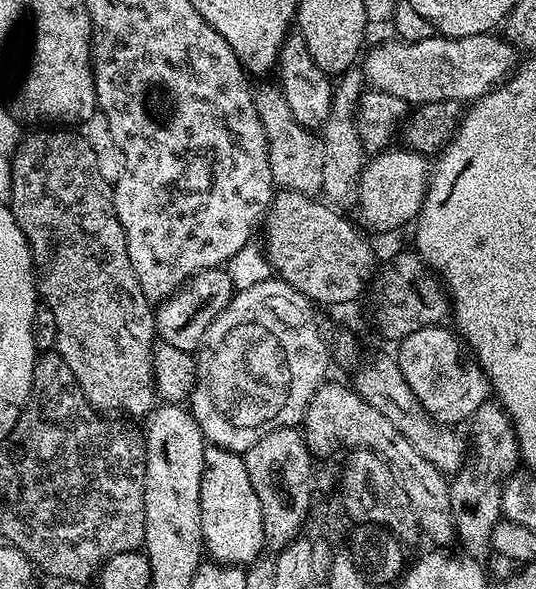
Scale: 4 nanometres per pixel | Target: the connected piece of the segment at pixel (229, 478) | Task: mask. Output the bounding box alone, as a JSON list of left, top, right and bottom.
[201,448,265,566]

